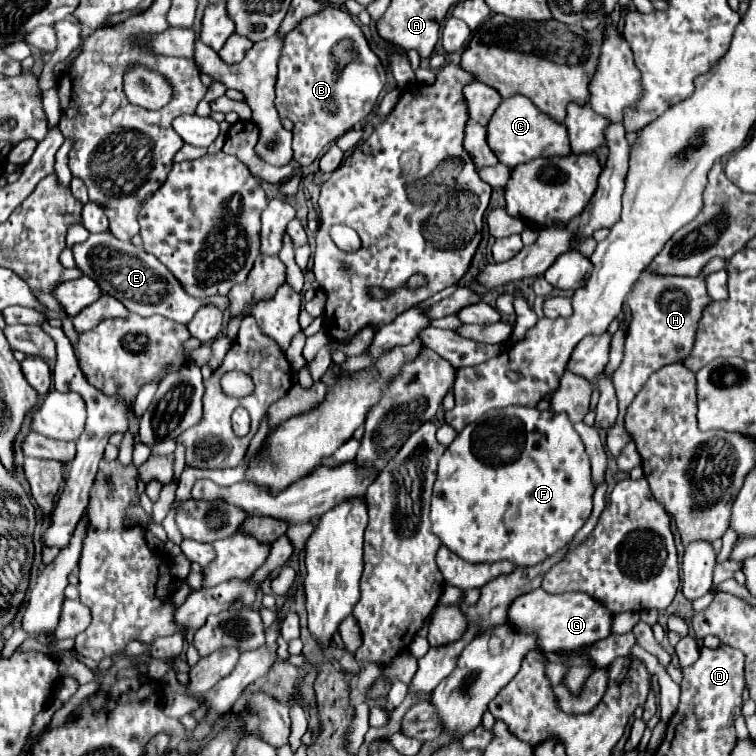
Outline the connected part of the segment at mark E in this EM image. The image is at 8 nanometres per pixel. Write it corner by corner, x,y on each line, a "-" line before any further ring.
110,230
104,234
90,234
90,238
84,244
76,244
72,252
74,252
78,268
86,276
90,276
106,294
112,294
134,314
140,314
140,316
160,314
180,324
188,324
192,316
196,314
196,310
200,310
200,306
216,306
222,312
230,308
228,296
194,298
186,294
178,278
170,274
170,270
156,256
142,250
142,246
134,246
132,242
118,240

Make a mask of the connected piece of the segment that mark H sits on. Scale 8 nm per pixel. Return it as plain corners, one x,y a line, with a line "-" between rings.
714,258
710,260
704,270
694,276
660,276
650,270
644,270
644,274
638,278
634,288
628,294
628,304
632,308
632,322
626,334
626,348
624,348
624,358
622,364
616,368
612,376
612,384
616,386
616,398
618,398
618,420
608,432
608,450
612,456
618,456
620,450
632,442
628,438
628,432
624,430
624,414
630,402
634,400
636,392
642,390
650,374
660,370
666,364
672,362
682,362
688,356
688,350
692,350
692,342
696,338
698,330
698,320
702,316
702,310
708,306
708,290
706,290
706,276
722,270
726,266
724,260

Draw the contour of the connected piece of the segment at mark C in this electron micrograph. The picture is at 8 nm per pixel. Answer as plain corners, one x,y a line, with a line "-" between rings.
514,96
514,98
504,100
498,106
498,110
494,112
486,130
488,130
488,146
492,146
492,152
508,168
530,162
538,156
552,158
552,156
568,156
572,152
570,142
568,142
568,134
566,134
566,126
552,120
544,112
540,112
524,96

